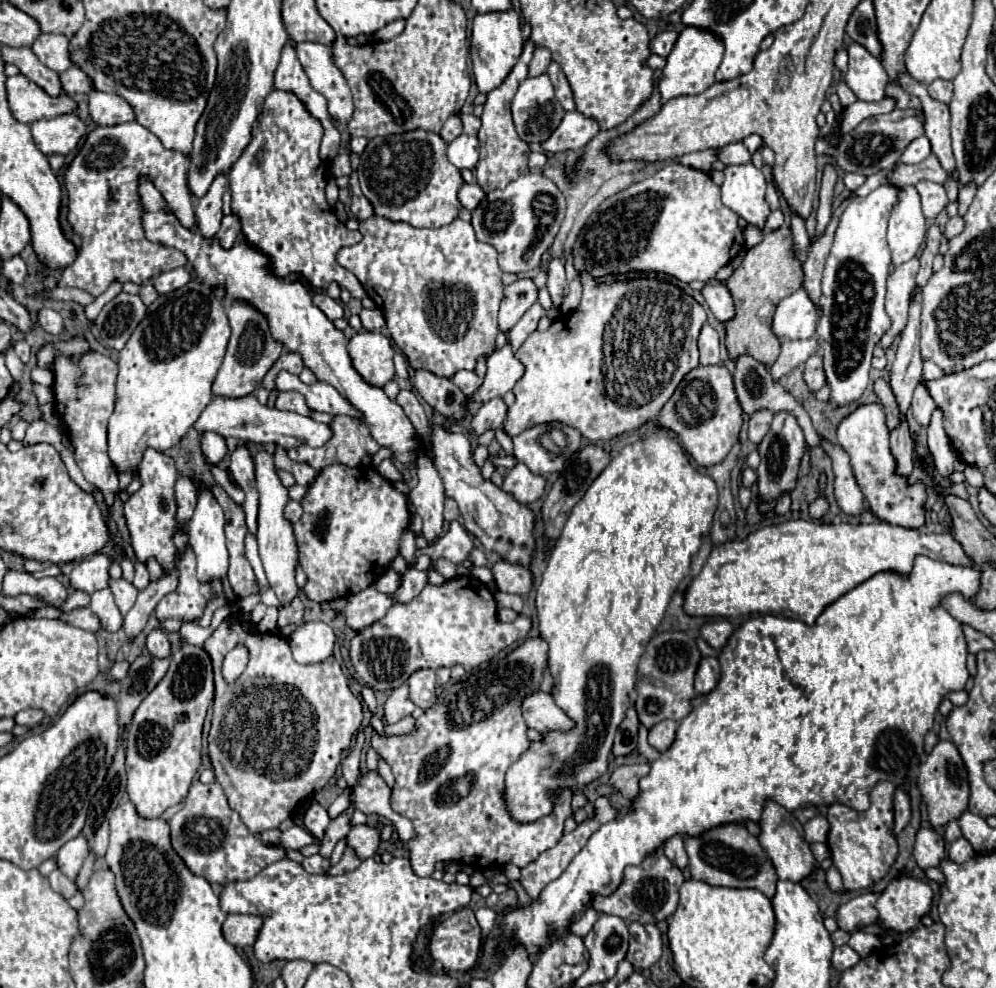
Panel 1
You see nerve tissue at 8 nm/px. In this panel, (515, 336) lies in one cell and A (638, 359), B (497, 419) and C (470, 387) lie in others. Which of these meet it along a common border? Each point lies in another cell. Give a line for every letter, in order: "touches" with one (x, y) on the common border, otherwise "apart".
A: touches (525, 339)
B: apart
C: apart

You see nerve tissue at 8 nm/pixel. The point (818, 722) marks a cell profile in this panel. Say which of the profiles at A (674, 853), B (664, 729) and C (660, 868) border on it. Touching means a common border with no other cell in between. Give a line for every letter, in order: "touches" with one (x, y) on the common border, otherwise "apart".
A: touches (670, 837)
B: touches (674, 738)
C: touches (622, 877)

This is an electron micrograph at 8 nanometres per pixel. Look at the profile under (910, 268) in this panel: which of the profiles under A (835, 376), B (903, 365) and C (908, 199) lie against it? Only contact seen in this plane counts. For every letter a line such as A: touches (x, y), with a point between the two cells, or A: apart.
A: touches (884, 307)
B: touches (907, 318)
C: touches (904, 262)

